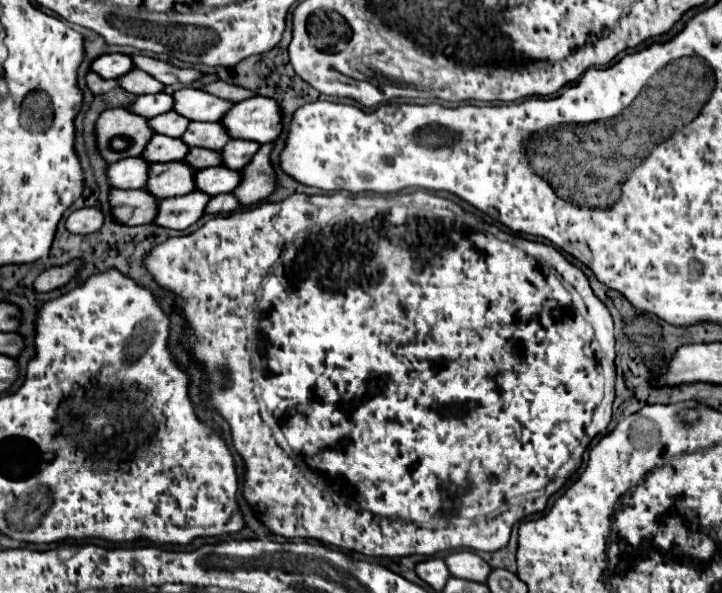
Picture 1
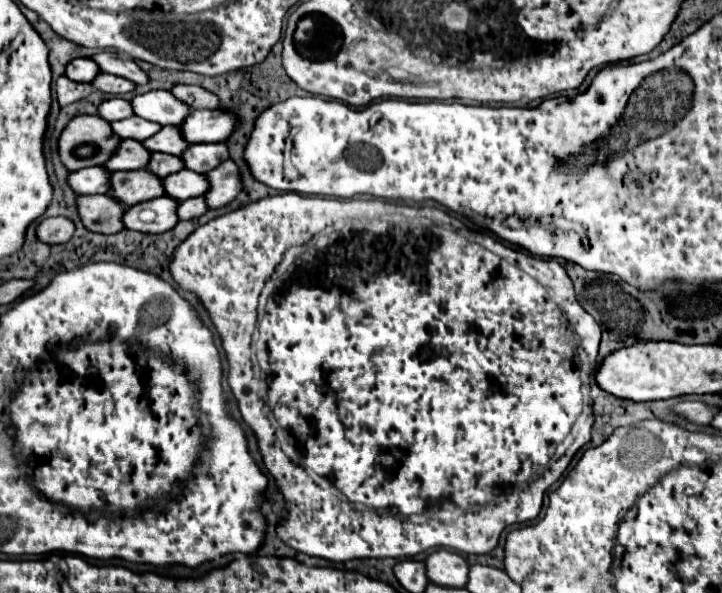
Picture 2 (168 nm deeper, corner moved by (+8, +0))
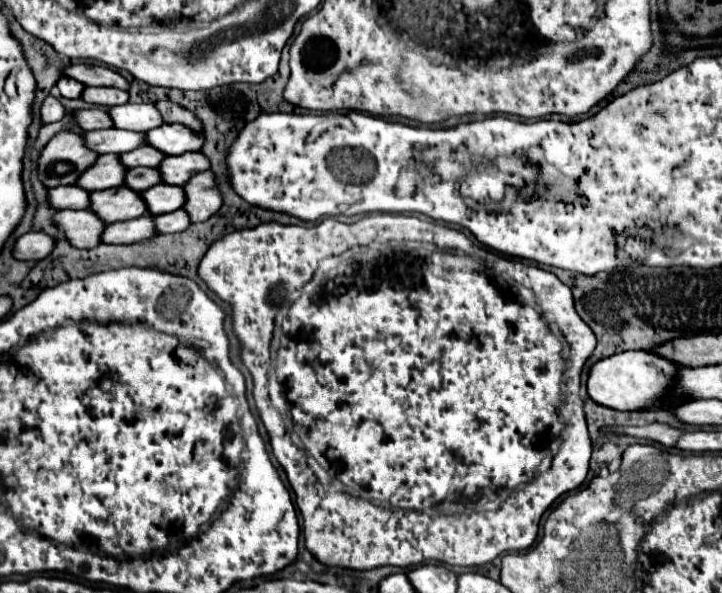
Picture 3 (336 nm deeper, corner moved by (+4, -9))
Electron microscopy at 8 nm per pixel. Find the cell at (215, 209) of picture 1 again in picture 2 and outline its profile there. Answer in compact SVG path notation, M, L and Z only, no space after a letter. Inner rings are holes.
M190 198L190 200L184 200L180 204L178 218L180 220L192 220L192 218L198 218L206 212L208 212L208 206L204 204L204 198Z

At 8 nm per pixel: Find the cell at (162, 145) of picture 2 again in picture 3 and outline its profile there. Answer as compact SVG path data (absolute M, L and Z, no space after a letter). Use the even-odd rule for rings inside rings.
M140 145L140 149L132 149L124 155L120 155L120 161L124 161L124 167L154 167L160 165L164 155L158 149L152 149L148 145Z

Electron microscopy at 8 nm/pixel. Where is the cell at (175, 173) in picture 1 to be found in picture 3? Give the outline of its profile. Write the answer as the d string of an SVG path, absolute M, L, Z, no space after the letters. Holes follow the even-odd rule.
M114 187L106 191L90 193L90 209L108 225L118 221L130 221L148 213L140 193L128 187Z

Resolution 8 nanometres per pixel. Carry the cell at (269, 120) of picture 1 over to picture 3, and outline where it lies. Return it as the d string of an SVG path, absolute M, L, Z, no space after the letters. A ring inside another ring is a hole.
M160 125L156 129L150 129L146 137L146 145L160 149L160 153L164 155L182 155L186 151L198 151L204 143L204 137L200 133L184 129L184 125Z

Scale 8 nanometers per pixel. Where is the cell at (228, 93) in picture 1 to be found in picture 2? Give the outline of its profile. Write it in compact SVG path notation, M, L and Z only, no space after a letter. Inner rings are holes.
M176 84L172 88L172 94L180 100L184 100L186 104L190 104L192 108L220 108L220 98L212 92L208 92L206 88L200 86L186 86L186 84Z

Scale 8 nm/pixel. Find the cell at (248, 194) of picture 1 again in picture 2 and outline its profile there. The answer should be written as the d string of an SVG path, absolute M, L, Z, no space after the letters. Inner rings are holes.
M234 160L222 162L218 168L206 174L210 182L210 190L204 194L206 204L210 208L222 208L228 202L232 202L240 194L240 168Z

